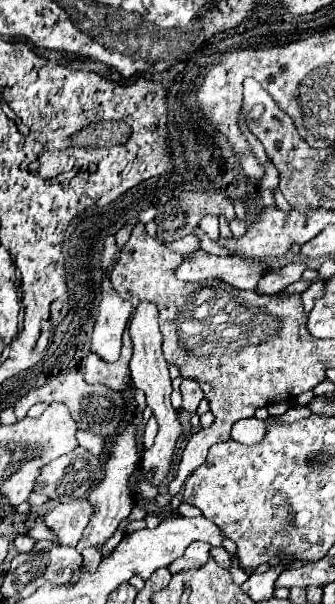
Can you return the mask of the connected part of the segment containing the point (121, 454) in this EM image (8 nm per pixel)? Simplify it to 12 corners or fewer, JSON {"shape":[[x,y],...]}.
{"shape":[[136,428],[110,438],[104,480],[88,494],[96,514],[76,550],[100,548],[132,510]]}

